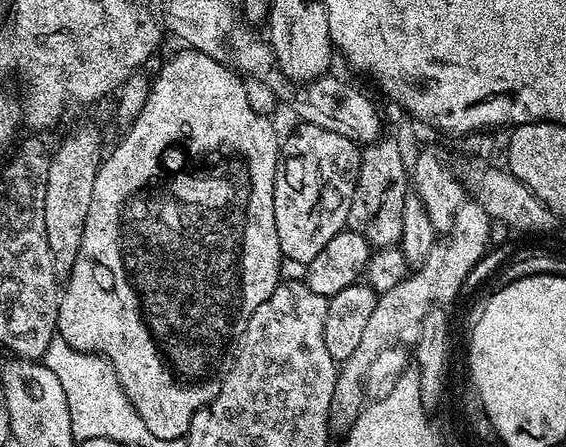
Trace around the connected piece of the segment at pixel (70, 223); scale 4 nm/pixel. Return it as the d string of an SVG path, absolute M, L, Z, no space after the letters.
M89 127L70 139L61 143L61 148L54 150L49 156L47 169L47 243L51 245L51 261L55 265L58 280L68 280L75 265L75 257L79 257L79 241L83 241L83 225L87 225L87 209L91 209L91 192L95 189L95 177L101 168L103 150L101 151L101 135L95 128Z

